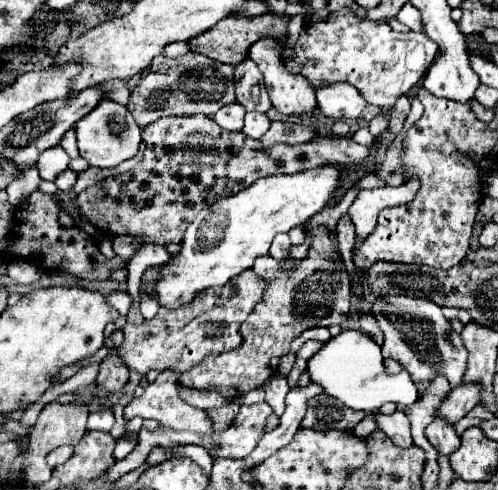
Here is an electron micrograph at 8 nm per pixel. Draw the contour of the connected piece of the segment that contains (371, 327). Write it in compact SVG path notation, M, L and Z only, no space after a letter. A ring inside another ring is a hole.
M360 315L360 325L362 325L362 331L364 333L368 333L378 345L382 345L384 335L382 335L382 331L378 327L378 321L372 315Z

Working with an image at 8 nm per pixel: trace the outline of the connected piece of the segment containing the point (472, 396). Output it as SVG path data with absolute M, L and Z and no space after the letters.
M460 385L460 387L454 387L450 391L450 395L442 401L442 405L438 407L436 411L436 417L442 417L446 419L448 423L456 423L460 421L474 405L478 405L478 391L480 387L478 385Z

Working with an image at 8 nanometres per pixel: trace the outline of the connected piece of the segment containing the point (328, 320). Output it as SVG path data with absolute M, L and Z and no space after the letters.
M328 225L310 229L308 237L312 243L308 255L298 263L298 267L280 267L282 263L269 255L255 259L253 270L260 275L260 279L266 279L266 291L240 327L242 345L232 351L224 351L218 357L210 355L202 359L198 367L190 369L186 375L180 375L180 383L184 387L218 391L222 397L234 399L242 393L262 387L272 373L276 373L280 357L288 353L296 335L310 327L328 327L332 323L340 325L348 319L352 299L350 277L342 265L342 257L340 263L334 261L336 245L330 239L332 233L334 229Z

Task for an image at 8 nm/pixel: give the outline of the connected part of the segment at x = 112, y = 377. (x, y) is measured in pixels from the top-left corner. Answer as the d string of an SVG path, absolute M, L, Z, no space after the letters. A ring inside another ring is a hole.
M112 353L100 363L100 373L96 379L98 385L106 387L110 393L120 391L128 383L128 367L122 363L122 359Z

